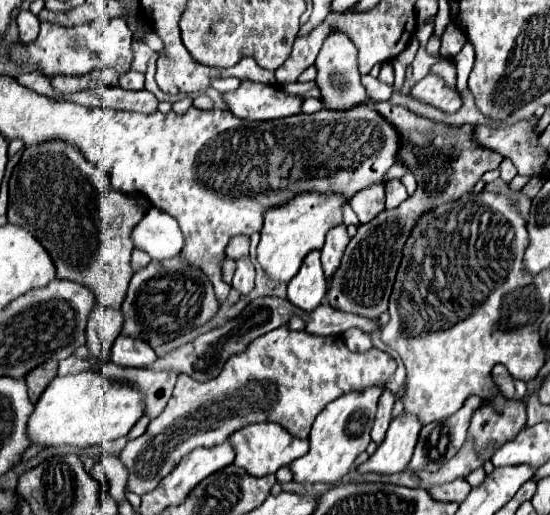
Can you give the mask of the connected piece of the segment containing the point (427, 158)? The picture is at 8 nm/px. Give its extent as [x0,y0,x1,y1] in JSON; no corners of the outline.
[325,102,503,316]

